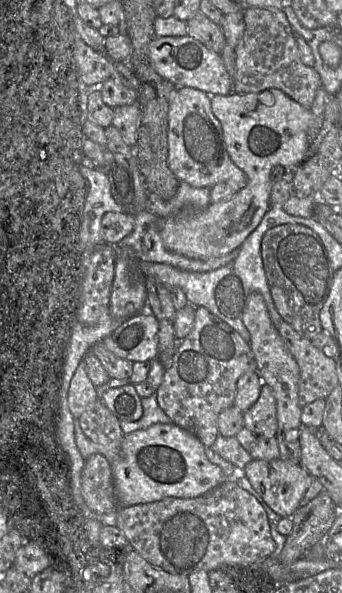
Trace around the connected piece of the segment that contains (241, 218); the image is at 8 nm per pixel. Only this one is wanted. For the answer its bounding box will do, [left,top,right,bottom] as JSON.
[160,88,312,260]

